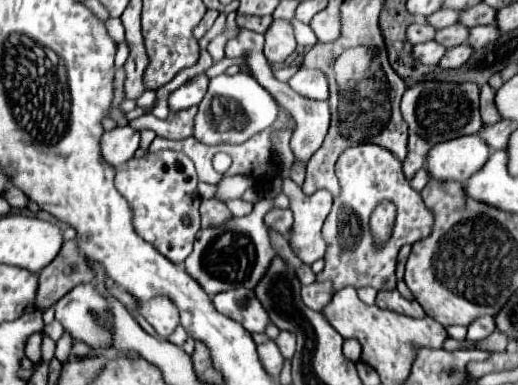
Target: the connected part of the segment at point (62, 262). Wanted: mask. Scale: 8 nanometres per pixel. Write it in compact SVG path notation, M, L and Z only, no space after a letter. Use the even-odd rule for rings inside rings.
M74 240L62 244L58 258L46 266L46 270L38 272L38 290L34 298L34 306L38 310L46 310L56 304L66 292L70 292L80 282L94 282L94 272L86 264L84 254L78 250Z

